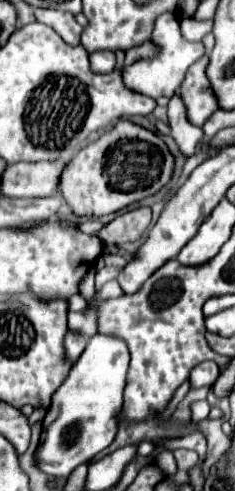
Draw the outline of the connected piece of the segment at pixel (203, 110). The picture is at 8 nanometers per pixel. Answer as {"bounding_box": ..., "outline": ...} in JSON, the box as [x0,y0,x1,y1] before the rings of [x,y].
{"bounding_box":[179,56,219,126],"outline":[[[207,56],[197,60],[189,70],[187,76],[179,88],[185,104],[187,104],[187,116],[189,122],[195,126],[203,126],[203,122],[219,110],[219,102],[215,100],[215,94],[209,88],[207,80]]]}

